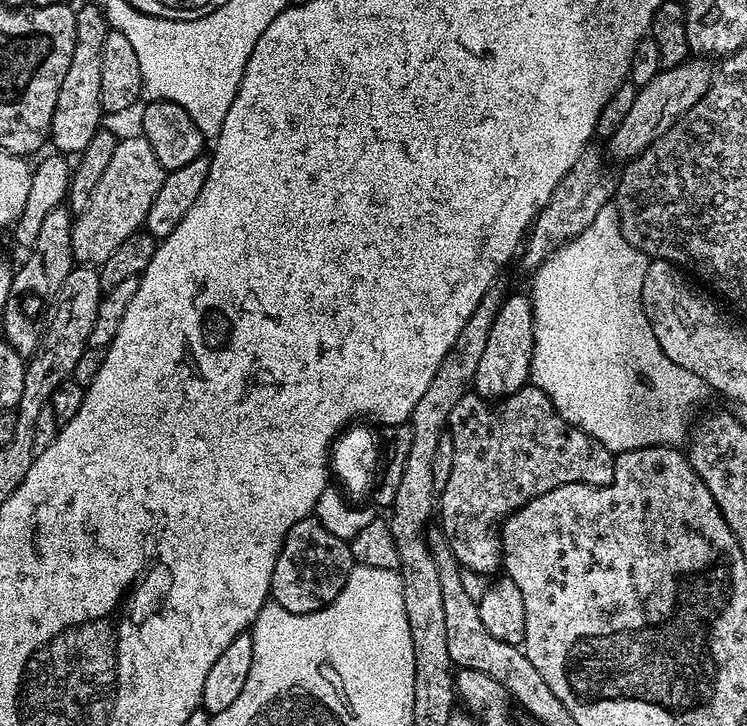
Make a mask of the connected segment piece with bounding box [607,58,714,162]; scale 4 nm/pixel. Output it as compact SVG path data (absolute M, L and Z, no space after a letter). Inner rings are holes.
M689 58L683 64L673 68L664 68L654 79L645 84L639 85L634 106L630 106L626 118L622 118L622 126L614 130L614 134L607 141L612 156L619 162L633 160L638 154L642 154L658 139L694 102L701 100L714 79L714 68L707 59ZM696 59L696 60L695 60Z

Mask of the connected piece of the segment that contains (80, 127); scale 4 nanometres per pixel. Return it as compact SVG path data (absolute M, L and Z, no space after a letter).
M99 3L79 5L76 8L74 58L70 58L70 70L66 70L66 78L62 78L62 86L58 90L58 102L54 106L50 133L51 147L57 153L82 153L86 146L90 146L90 138L101 131L102 42L106 42L108 31L108 19L104 17L103 7Z

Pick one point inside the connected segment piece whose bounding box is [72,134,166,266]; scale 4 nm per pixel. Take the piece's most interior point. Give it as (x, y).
(118, 207)

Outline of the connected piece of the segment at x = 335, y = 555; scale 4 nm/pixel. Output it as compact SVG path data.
M314 518L294 522L282 542L282 550L276 559L272 575L271 599L290 614L310 614L326 607L346 586L354 561L349 541L334 538L326 526Z

